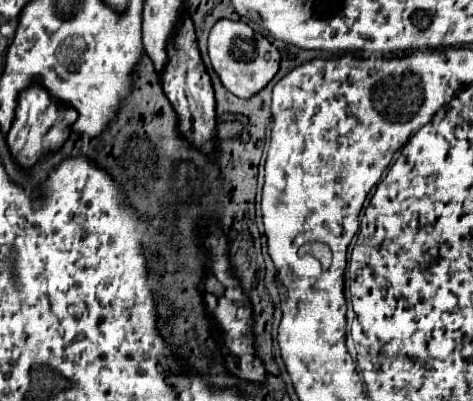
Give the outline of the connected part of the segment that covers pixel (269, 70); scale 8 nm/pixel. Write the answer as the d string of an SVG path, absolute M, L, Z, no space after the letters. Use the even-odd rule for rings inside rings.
M221 19L213 25L209 35L209 57L223 87L241 99L249 99L259 93L275 77L281 61L277 47L269 39L265 39L263 35L255 35L249 25L229 19Z

